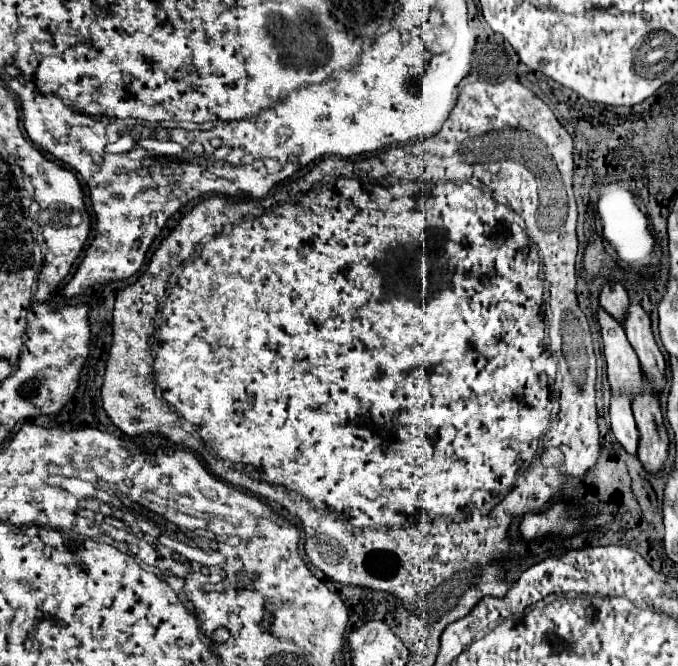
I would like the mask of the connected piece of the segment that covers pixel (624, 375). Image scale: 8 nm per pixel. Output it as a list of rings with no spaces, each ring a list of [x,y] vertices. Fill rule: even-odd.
[[[603,308],[597,310],[597,320],[601,326],[603,346],[605,346],[605,360],[607,360],[607,376],[611,390],[623,390],[631,398],[639,392],[639,380],[643,378],[639,358],[629,344],[625,330],[617,320]]]

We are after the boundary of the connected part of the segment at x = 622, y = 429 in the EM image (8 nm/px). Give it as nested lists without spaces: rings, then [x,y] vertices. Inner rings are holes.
[[[625,394],[611,396],[609,416],[611,416],[611,430],[613,430],[615,438],[623,444],[623,448],[629,454],[635,454],[635,448],[637,448],[635,420],[631,416],[631,402]]]

